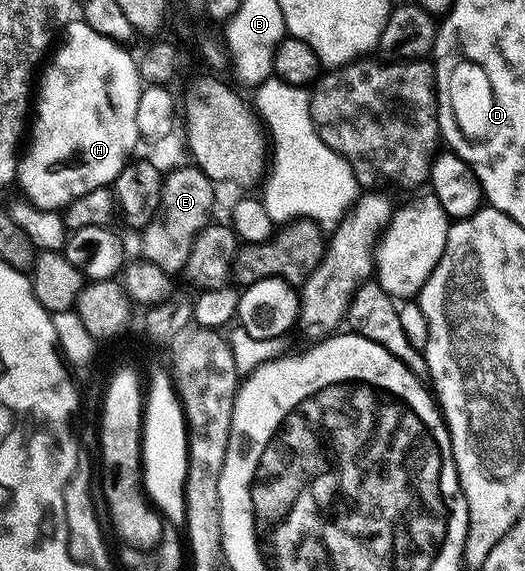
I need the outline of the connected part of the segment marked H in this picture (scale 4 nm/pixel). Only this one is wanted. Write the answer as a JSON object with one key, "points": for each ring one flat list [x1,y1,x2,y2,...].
{"points":[[77,20,69,24,69,26,64,27,62,31,63,38,64,43,60,47,57,45,51,51,50,57,43,67,43,70,45,69,44,75,42,75,43,70,39,75,38,89,34,94,34,117,30,122,32,139,29,140,28,147,26,147,27,142,23,147,16,168,16,182,18,183,18,187,20,186,21,192,24,193,21,195,33,206,39,208,39,210,60,210,63,207,69,206,78,196,82,196,86,192,94,192,94,188,102,188,103,186,111,187,115,183,116,177,122,172,122,168,128,165,130,159,133,157,132,149,135,148,136,142,139,143,141,141,140,133,138,132,138,96,142,89,142,81,137,59,135,57,132,59,124,51,126,49,121,43,116,42,114,39,108,39,99,32,94,32,94,29,90,28,83,20]]}

